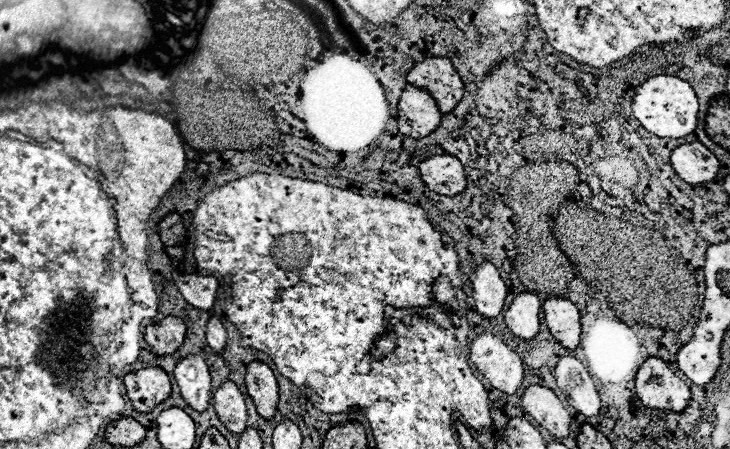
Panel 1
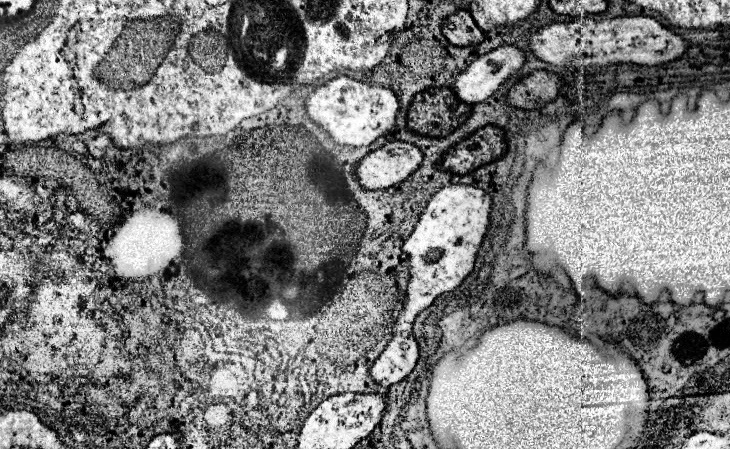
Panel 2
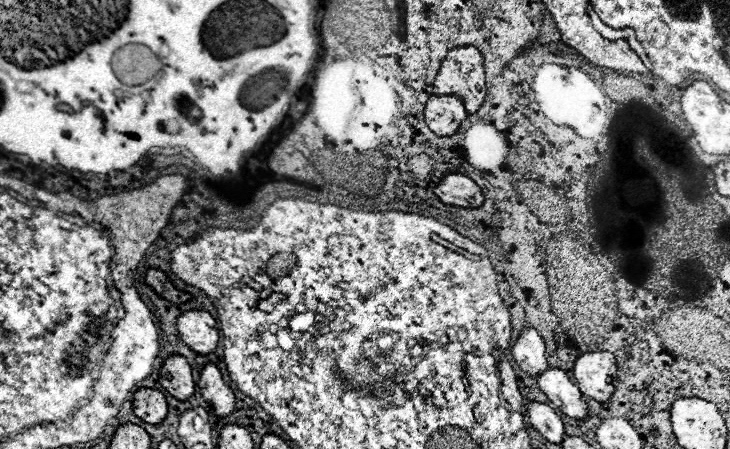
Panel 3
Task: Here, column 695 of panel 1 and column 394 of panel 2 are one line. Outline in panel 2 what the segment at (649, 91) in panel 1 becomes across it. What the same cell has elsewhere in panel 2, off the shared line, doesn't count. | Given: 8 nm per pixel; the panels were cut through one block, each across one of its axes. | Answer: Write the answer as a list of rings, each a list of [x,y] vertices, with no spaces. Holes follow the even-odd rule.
[[[338,76],[328,84],[316,88],[306,100],[308,116],[322,126],[328,136],[344,146],[368,146],[380,136],[390,134],[396,128],[396,114],[400,100],[388,86],[372,86],[348,76]]]

